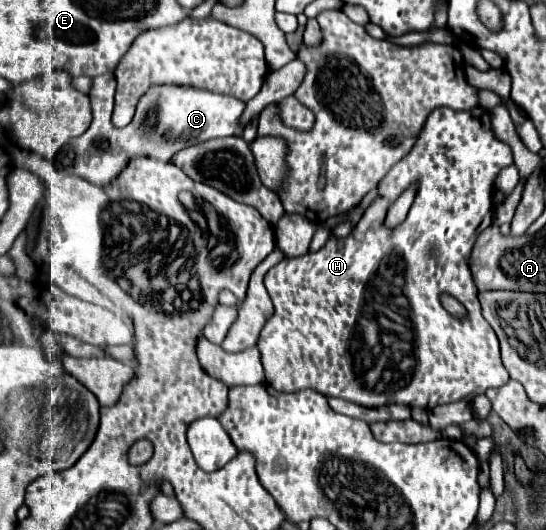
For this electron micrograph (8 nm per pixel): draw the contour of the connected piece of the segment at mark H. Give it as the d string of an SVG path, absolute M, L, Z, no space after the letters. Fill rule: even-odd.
M449 107L433 109L429 113L429 117L427 117L427 123L423 125L423 131L417 137L417 143L409 151L409 155L403 157L399 163L395 163L391 167L391 171L379 181L377 197L365 209L363 217L353 227L349 237L345 237L341 241L329 241L329 243L325 243L325 247L321 247L315 253L307 253L307 255L295 257L295 259L283 259L271 271L267 271L267 291L271 295L271 299L273 299L275 315L267 321L267 327L263 327L259 343L257 343L259 349L261 349L263 367L265 367L265 381L273 389L277 389L277 391L291 393L291 391L299 391L299 389L309 389L311 387L311 389L323 393L325 397L341 397L345 401L351 401L351 403L357 403L357 405L363 405L363 407L379 407L379 405L403 403L403 405L421 407L421 409L433 409L437 405L461 401L461 399L465 399L471 393L479 395L479 393L485 393L485 389L489 389L489 387L505 385L509 381L509 373L503 367L501 357L499 357L499 341L495 337L495 331L491 329L491 325L487 325L487 321L481 315L481 307L479 307L479 299L477 299L477 287L475 287L475 281L473 281L471 271L469 271L469 253L471 253L471 247L475 243L475 237L485 227L489 227L491 221L493 221L491 189L493 189L495 175L499 173L499 169L503 169L503 167L513 163L511 148L507 143L499 141L495 137L493 129L491 129L489 111L485 111L481 107L473 107L469 111L453 111ZM413 181L419 185L419 191L417 191L415 203L413 203L407 219L401 225L397 225L395 229L385 227L385 213L387 213L389 205ZM443 293L455 297L461 305L465 305L467 315L459 319L459 317L453 317L449 311L445 311L441 301L439 301L439 297Z

